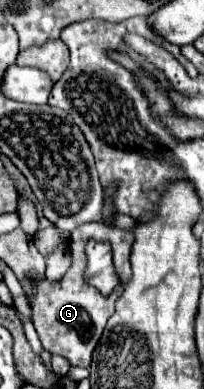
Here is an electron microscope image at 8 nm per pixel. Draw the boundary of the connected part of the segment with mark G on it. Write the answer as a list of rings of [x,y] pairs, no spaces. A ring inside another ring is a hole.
[[[88,222],[88,224],[78,226],[78,230],[72,232],[72,236],[70,236],[72,266],[68,268],[66,276],[58,282],[40,282],[36,298],[30,300],[30,304],[32,304],[32,322],[34,322],[34,328],[40,336],[40,340],[42,340],[44,350],[64,356],[72,366],[82,366],[82,368],[90,366],[92,350],[98,344],[108,318],[114,314],[116,300],[122,296],[126,284],[132,278],[132,266],[130,266],[132,244],[134,244],[134,234],[114,230],[114,228],[106,226],[104,222]],[[88,240],[108,242],[112,246],[114,270],[120,278],[120,284],[108,296],[102,296],[94,286],[90,286],[86,282],[86,276],[84,276],[86,252],[84,252],[84,248],[86,248]]]

